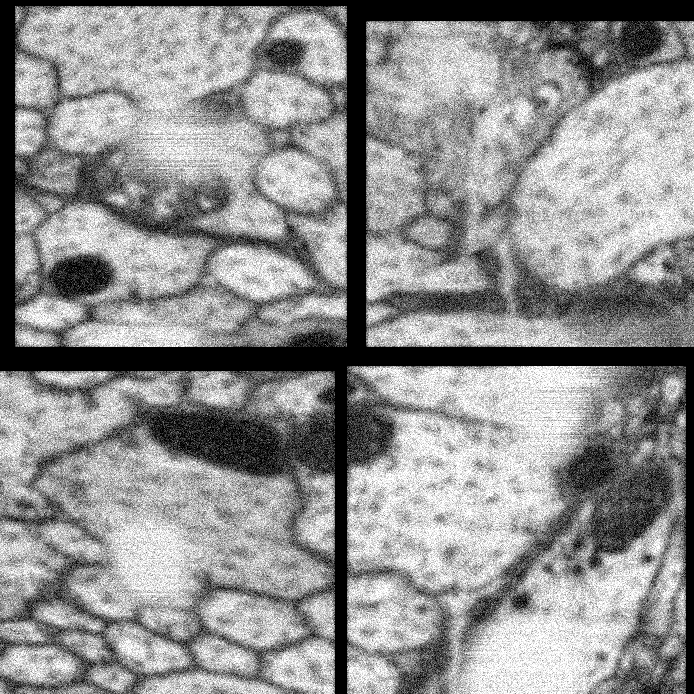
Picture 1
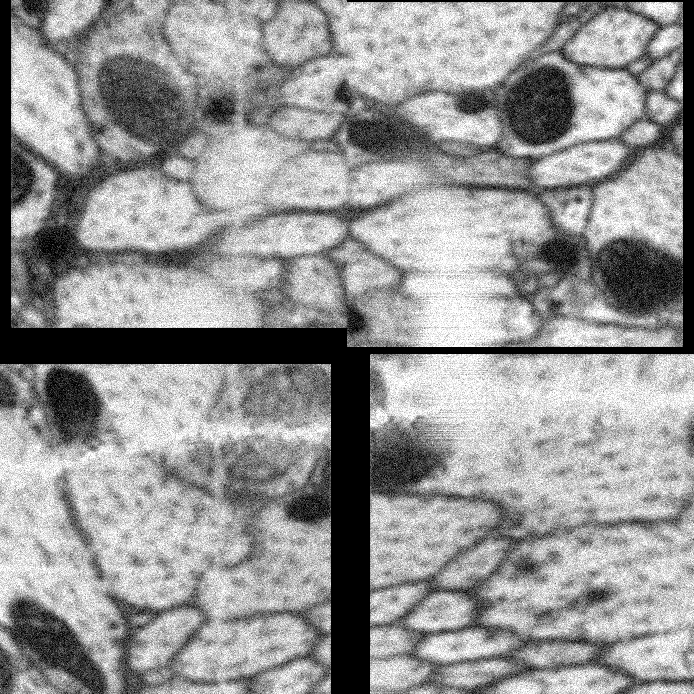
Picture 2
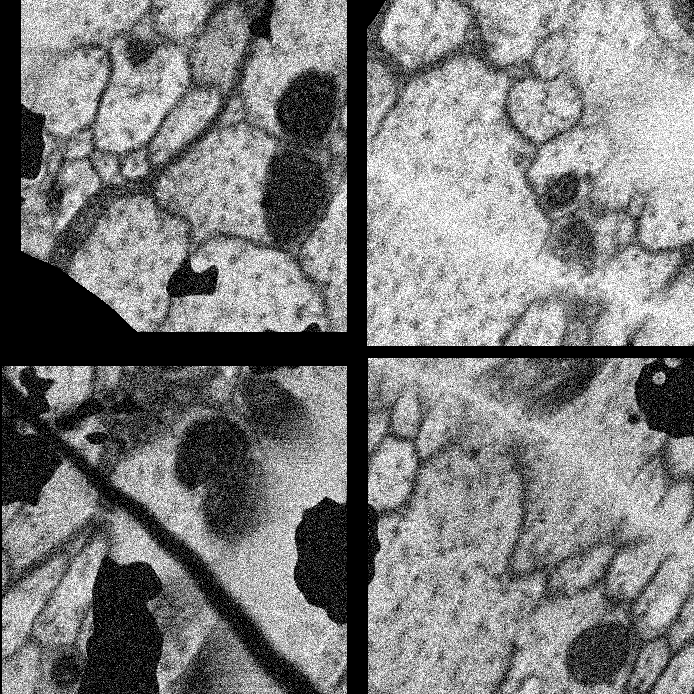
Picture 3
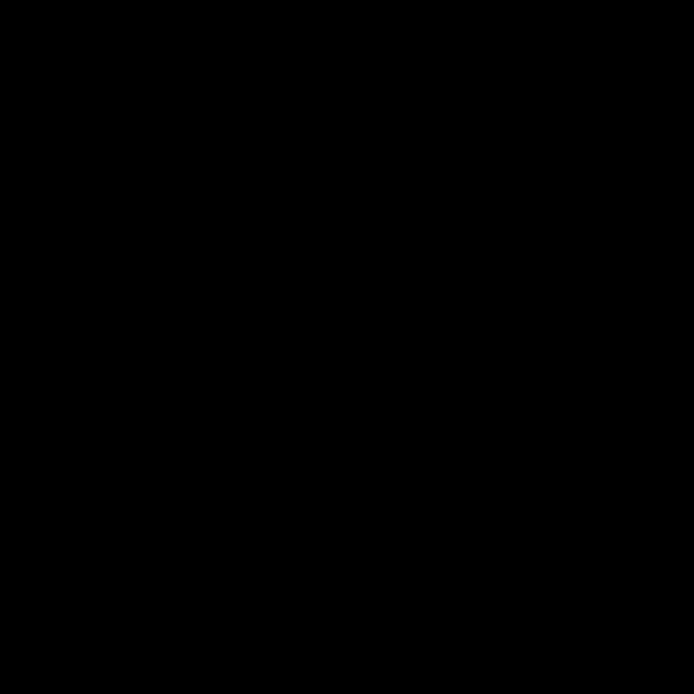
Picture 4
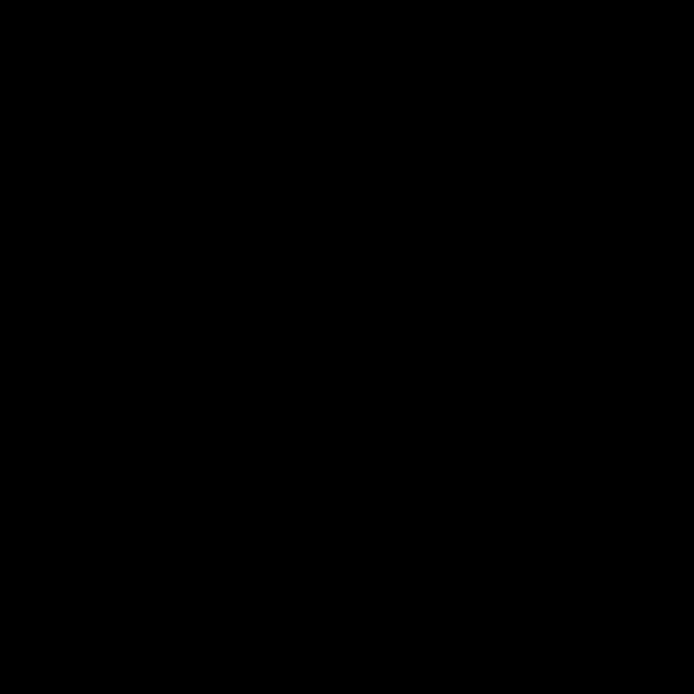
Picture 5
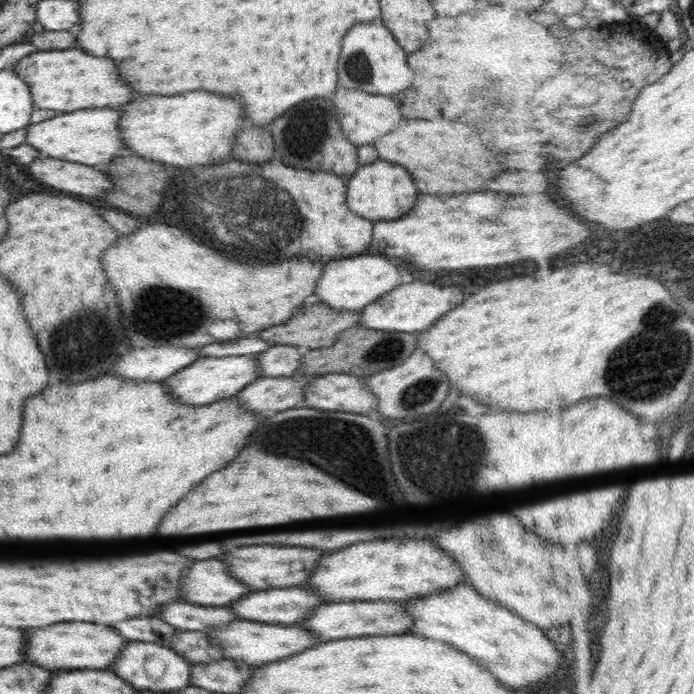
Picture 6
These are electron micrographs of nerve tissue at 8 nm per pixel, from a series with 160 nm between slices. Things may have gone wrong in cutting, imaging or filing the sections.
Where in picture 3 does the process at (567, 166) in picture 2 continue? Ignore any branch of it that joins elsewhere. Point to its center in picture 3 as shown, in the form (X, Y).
(198, 108)

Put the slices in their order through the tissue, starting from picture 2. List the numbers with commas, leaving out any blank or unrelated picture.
2, 3, 6, 1

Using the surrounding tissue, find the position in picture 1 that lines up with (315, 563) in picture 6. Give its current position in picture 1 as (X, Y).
(228, 598)

